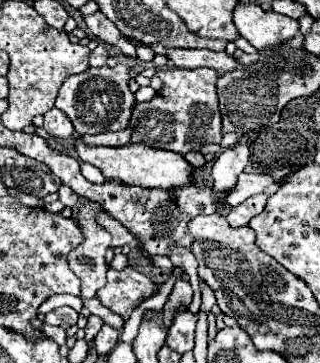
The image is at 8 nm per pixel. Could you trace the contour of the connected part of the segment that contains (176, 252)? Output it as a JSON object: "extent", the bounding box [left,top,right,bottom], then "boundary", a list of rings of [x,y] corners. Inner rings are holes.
{"extent":[170,247,202,313],"boundary":[[[174,247],[172,249],[172,253],[170,253],[170,261],[176,265],[176,267],[180,267],[190,279],[190,285],[192,285],[192,291],[194,291],[194,299],[192,299],[192,303],[190,303],[190,307],[188,307],[188,311],[192,311],[192,313],[198,313],[198,307],[200,307],[200,303],[202,303],[202,299],[200,299],[200,283],[198,283],[198,265],[196,265],[196,259],[194,259],[194,255],[192,255],[192,251],[190,249],[184,249],[184,247]]]}

